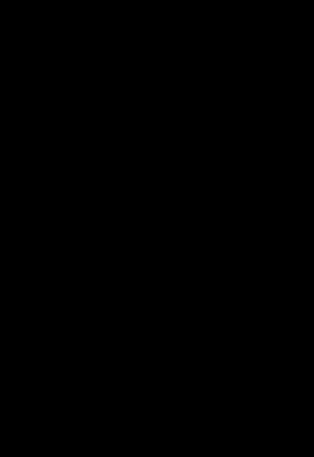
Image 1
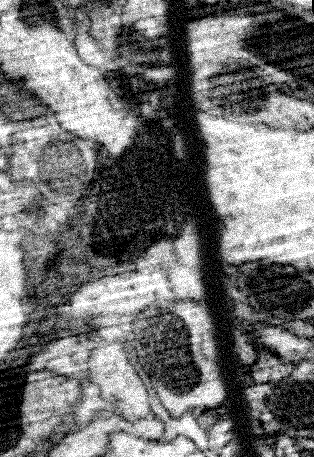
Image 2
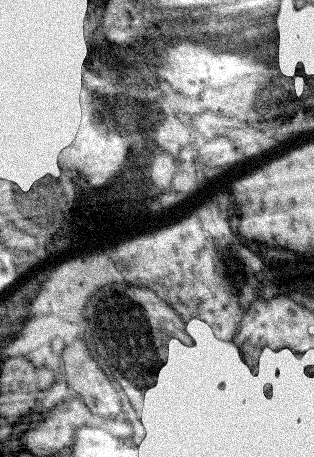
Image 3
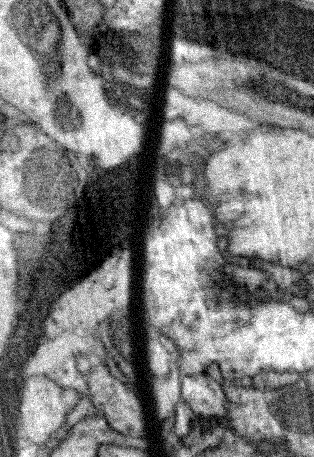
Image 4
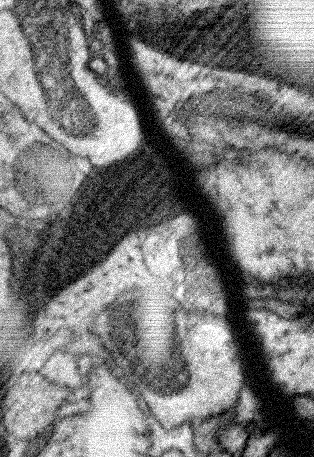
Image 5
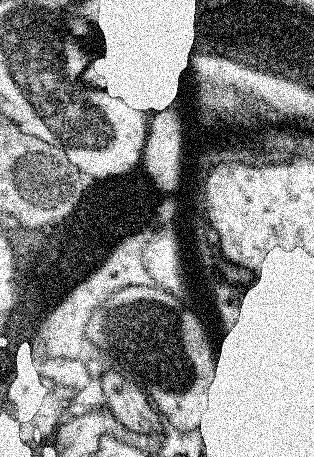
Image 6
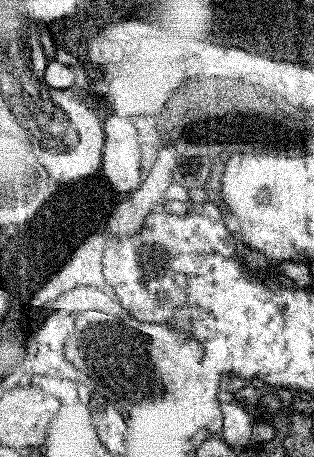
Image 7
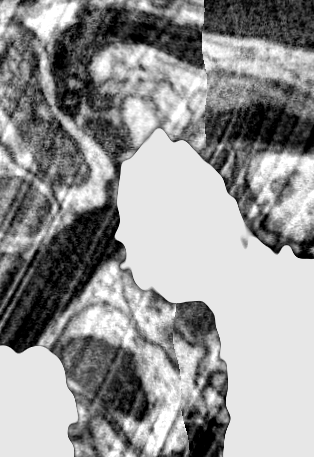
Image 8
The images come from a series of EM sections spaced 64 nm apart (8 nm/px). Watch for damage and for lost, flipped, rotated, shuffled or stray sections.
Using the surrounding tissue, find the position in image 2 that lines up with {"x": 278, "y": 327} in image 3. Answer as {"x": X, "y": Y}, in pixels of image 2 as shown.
{"x": 257, "y": 344}

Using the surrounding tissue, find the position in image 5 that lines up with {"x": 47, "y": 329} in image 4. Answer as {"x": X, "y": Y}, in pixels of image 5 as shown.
{"x": 45, "y": 323}

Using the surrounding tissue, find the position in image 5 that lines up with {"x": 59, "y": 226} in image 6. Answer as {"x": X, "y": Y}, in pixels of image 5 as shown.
{"x": 54, "y": 222}

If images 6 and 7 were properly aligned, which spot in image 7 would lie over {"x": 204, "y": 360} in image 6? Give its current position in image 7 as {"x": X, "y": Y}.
{"x": 180, "y": 375}

